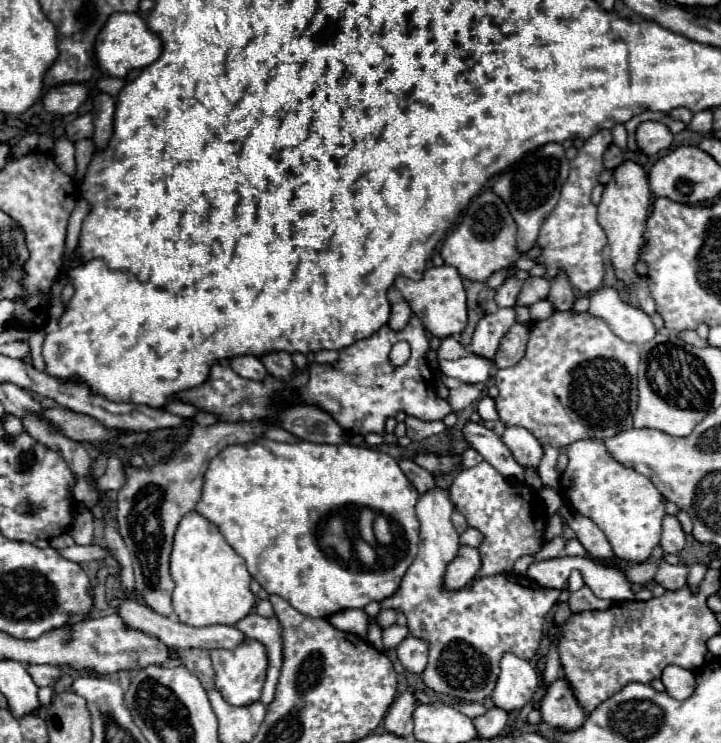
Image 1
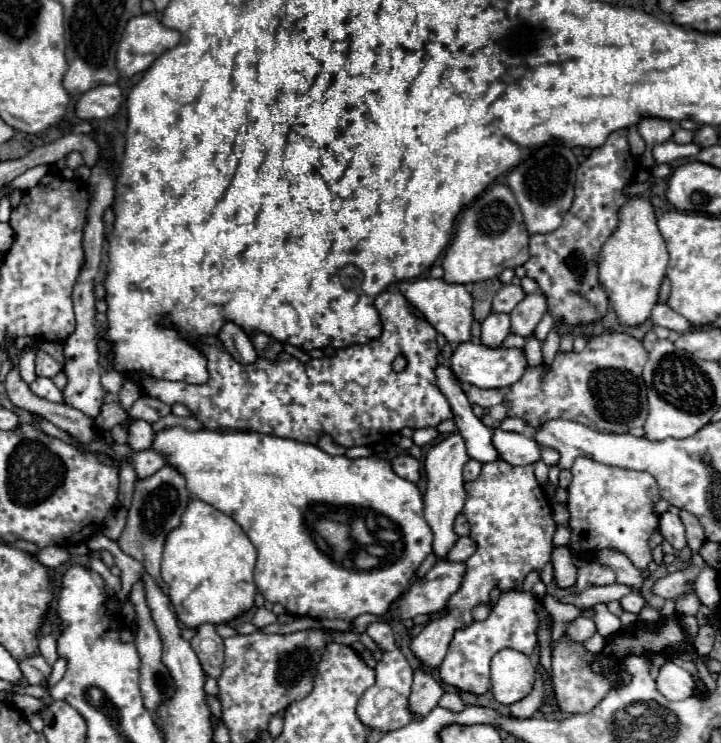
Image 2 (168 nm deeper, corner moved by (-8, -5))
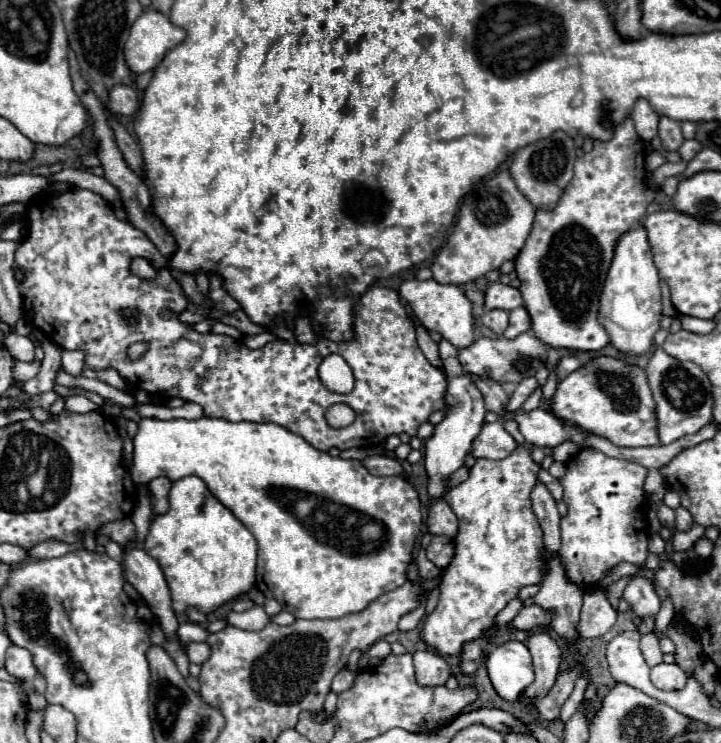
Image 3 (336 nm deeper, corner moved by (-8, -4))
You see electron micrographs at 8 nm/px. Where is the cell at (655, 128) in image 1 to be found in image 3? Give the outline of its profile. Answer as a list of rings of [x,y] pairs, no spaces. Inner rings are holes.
[[[638,99],[632,113],[630,113],[634,125],[636,125],[636,131],[638,135],[644,139],[644,141],[652,141],[656,135],[658,135],[658,121],[660,121],[660,115],[644,101],[644,99]]]

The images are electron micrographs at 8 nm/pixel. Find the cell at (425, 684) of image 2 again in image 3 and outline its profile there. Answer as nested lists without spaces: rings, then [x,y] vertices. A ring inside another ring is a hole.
[[[430,651],[414,653],[414,669],[416,669],[416,681],[422,687],[444,685],[450,677],[450,667],[444,661],[444,657]]]

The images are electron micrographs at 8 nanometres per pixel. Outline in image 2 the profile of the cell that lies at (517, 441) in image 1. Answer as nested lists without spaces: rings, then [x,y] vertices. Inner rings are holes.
[[[500,428],[492,434],[492,444],[498,450],[500,458],[514,466],[526,466],[540,460],[540,446],[526,434],[504,432]]]

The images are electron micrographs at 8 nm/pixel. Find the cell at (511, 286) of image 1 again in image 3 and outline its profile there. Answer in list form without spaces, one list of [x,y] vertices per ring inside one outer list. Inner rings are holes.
[[[492,283],[486,289],[486,301],[484,307],[486,311],[490,309],[504,309],[504,311],[512,311],[516,307],[522,305],[522,295],[518,289],[504,285],[504,283]]]

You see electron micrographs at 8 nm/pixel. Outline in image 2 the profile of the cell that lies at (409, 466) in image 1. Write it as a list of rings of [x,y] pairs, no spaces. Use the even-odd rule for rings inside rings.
[[[410,454],[392,458],[390,466],[404,480],[410,480],[410,482],[418,482],[420,480],[420,462],[416,458],[412,458]]]

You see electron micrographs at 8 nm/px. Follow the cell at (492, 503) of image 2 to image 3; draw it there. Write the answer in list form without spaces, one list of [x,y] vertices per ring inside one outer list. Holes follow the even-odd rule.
[[[520,445],[512,455],[502,461],[478,459],[472,467],[472,475],[456,485],[444,497],[452,511],[458,515],[460,531],[454,537],[456,555],[452,563],[444,569],[444,579],[440,583],[440,599],[432,615],[426,617],[422,627],[422,641],[436,649],[440,655],[458,655],[460,647],[468,639],[476,639],[484,629],[494,623],[494,617],[518,595],[526,585],[540,585],[544,579],[544,543],[542,529],[532,509],[532,489],[538,481],[540,465],[534,463],[530,449]]]

